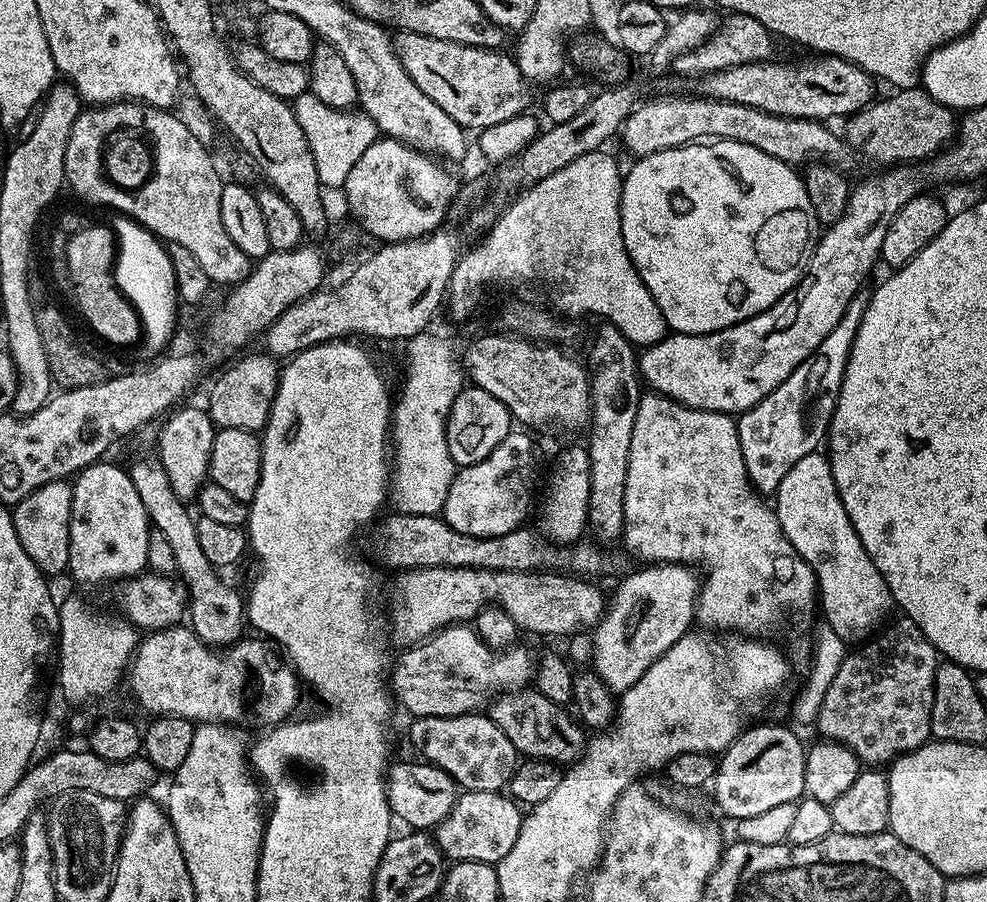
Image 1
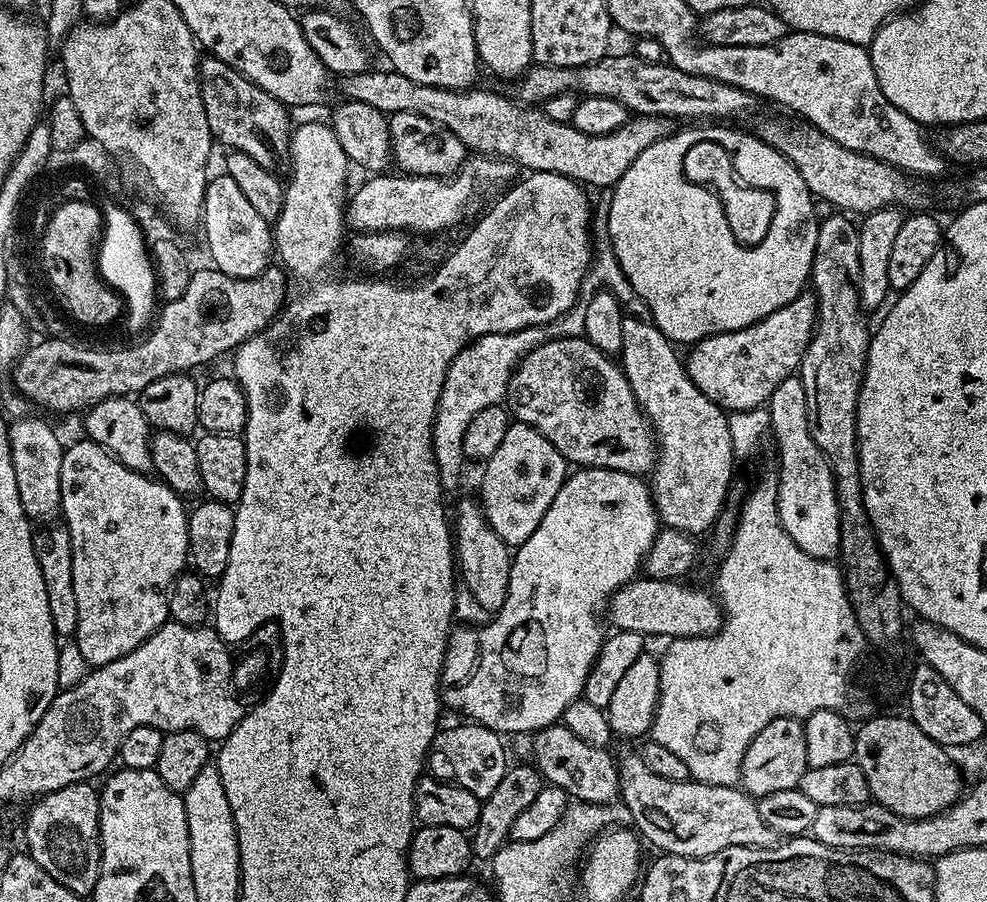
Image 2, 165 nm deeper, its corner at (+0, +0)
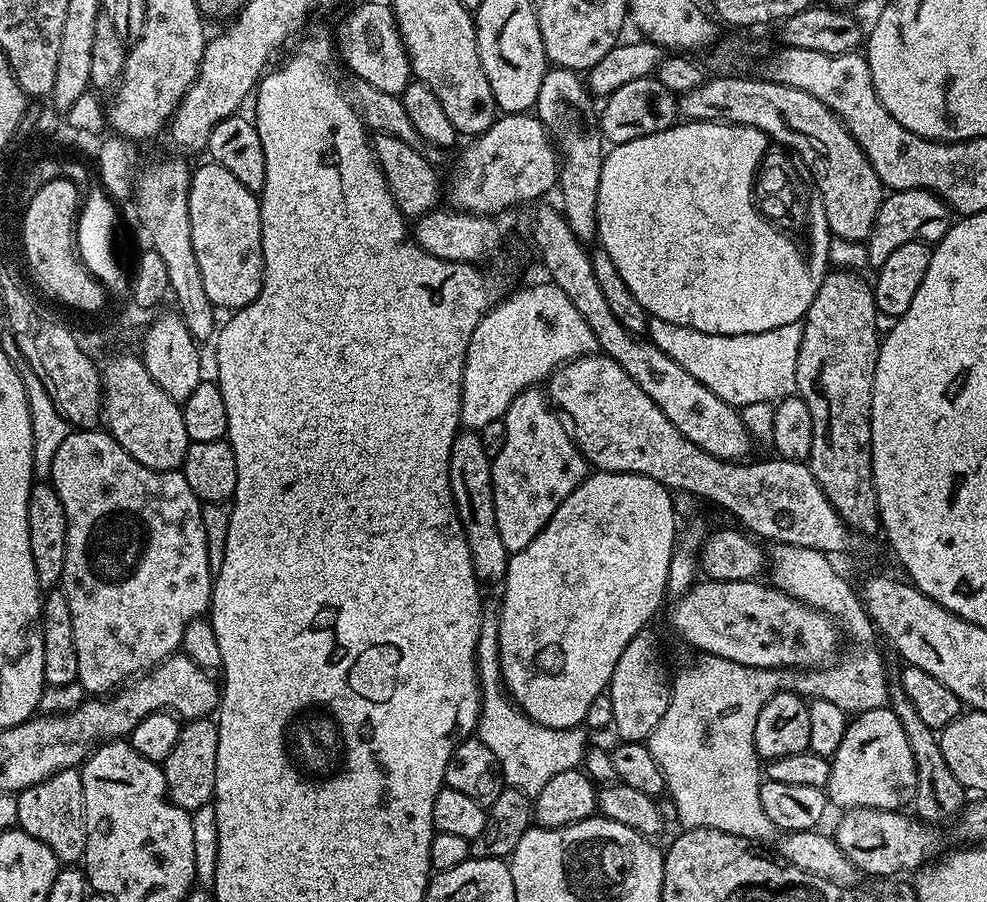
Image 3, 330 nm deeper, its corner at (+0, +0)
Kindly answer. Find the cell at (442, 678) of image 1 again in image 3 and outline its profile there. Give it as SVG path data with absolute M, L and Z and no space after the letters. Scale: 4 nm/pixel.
M593 471L569 494L562 506L554 510L550 522L542 526L542 530L522 550L511 553L508 557L508 573L504 575L504 601L499 601L500 629L498 630L498 650L500 651L500 669L504 679L504 687L517 706L534 722L544 727L579 728L585 723L587 710L594 698L609 691L611 676L618 665L618 658L629 645L630 640L640 631L647 629L655 618L660 603L666 600L668 575L670 574L670 558L676 548L678 531L676 532L678 513L674 496L663 484L654 482L654 478L634 474L633 472L601 472Z

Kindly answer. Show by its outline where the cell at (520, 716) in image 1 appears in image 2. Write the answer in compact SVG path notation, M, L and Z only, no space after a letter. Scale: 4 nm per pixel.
M557 722L549 725L548 728L541 728L530 740L530 756L534 761L534 766L540 771L541 776L553 788L560 788L573 801L580 801L586 804L610 804L620 795L619 772L617 761L612 758L609 749L599 748L584 742L578 738L573 730L567 728L563 722Z

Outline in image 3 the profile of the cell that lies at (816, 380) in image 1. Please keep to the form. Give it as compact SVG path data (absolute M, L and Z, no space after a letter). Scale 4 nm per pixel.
M924 188L889 191L884 201L880 203L878 214L874 218L874 226L867 238L868 268L878 270L898 250L898 246L906 246L906 242L919 239L925 242L935 242L948 233L954 223L953 213L940 197Z

